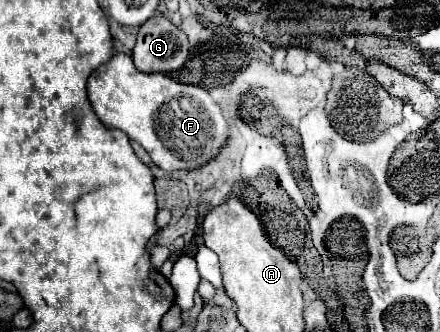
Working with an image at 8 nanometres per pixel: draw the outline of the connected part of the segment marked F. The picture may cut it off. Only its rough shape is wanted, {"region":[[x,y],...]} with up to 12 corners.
{"region":[[114,54],[88,80],[100,122],[198,170],[230,138],[208,90]]}

